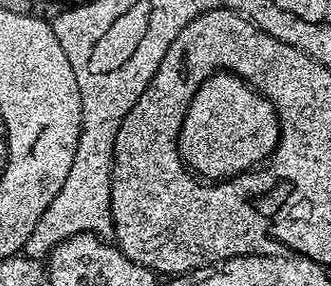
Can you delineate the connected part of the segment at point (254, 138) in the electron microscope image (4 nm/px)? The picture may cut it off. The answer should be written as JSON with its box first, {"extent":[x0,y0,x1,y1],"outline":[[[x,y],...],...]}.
{"extent":[177,72,281,180],"outline":[[[218,72],[197,89],[177,137],[181,159],[205,180],[224,180],[266,161],[277,147],[281,125],[271,102],[238,74]]]}

